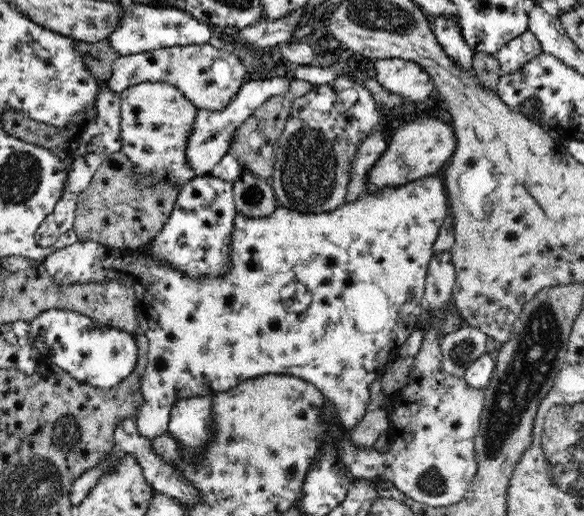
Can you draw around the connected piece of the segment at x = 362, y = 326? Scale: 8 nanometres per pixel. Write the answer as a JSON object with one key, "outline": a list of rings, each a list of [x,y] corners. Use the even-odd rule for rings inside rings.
{"outline":[[[439,175],[415,179],[402,186],[386,186],[382,190],[365,193],[353,203],[344,203],[336,210],[323,211],[322,214],[302,214],[289,207],[278,204],[276,210],[270,215],[263,215],[262,218],[246,218],[239,210],[234,214],[234,232],[232,232],[232,258],[230,258],[230,270],[224,276],[206,276],[206,278],[190,278],[181,270],[176,270],[167,264],[152,262],[150,258],[144,260],[139,252],[134,249],[105,248],[97,245],[94,241],[78,241],[65,249],[57,250],[49,254],[45,259],[45,269],[54,278],[55,282],[71,285],[102,284],[104,281],[122,281],[122,285],[134,290],[136,306],[142,312],[138,318],[140,331],[144,333],[149,341],[149,351],[147,354],[147,365],[145,373],[142,375],[142,396],[145,396],[145,404],[136,418],[138,434],[150,440],[159,438],[167,432],[169,426],[171,409],[176,402],[186,398],[214,397],[217,393],[231,390],[234,386],[239,386],[243,381],[262,377],[267,374],[285,374],[299,377],[305,382],[310,382],[332,406],[339,411],[341,426],[351,428],[358,422],[362,422],[364,414],[368,412],[370,406],[370,385],[379,379],[380,372],[386,363],[398,352],[400,346],[408,340],[412,332],[420,327],[420,316],[426,309],[424,303],[425,278],[430,259],[435,255],[434,242],[438,238],[438,232],[443,225],[445,218],[449,214],[449,202]],[[292,281],[298,281],[312,292],[312,304],[308,310],[296,314],[296,312],[286,312],[282,304],[280,290]]]}

